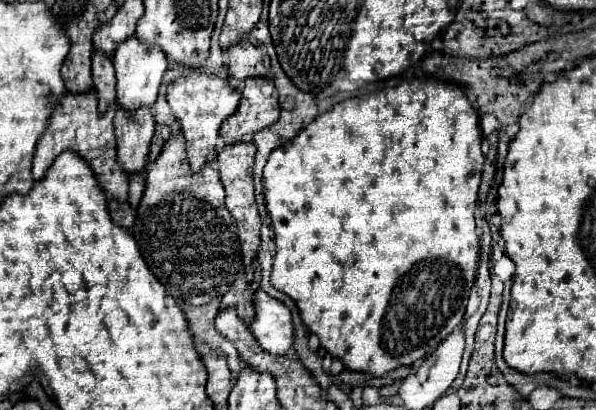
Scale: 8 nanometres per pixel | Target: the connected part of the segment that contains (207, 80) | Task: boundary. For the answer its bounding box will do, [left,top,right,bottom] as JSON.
[166,69,240,171]

